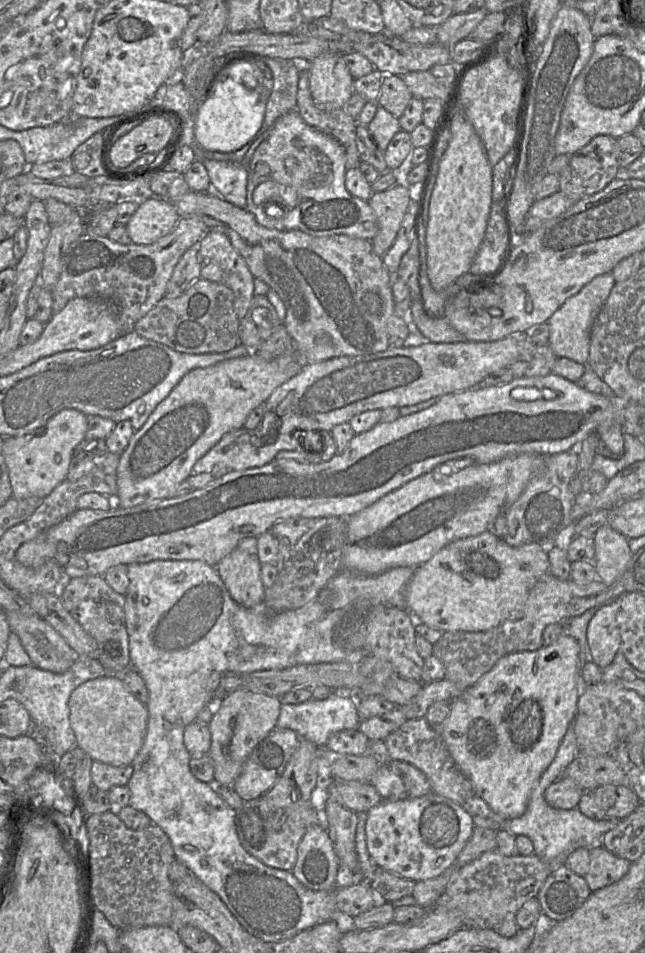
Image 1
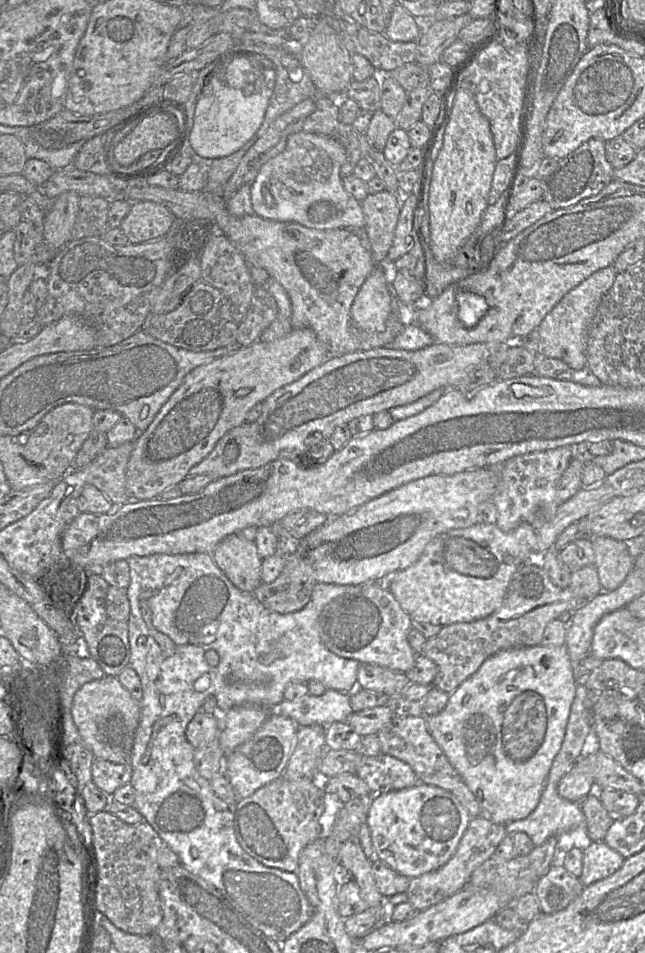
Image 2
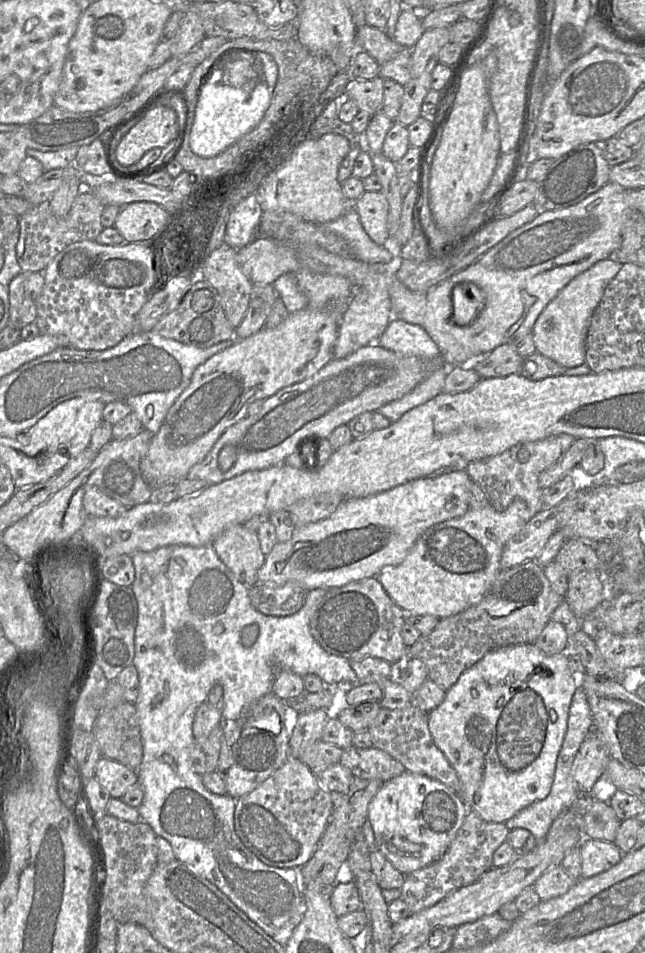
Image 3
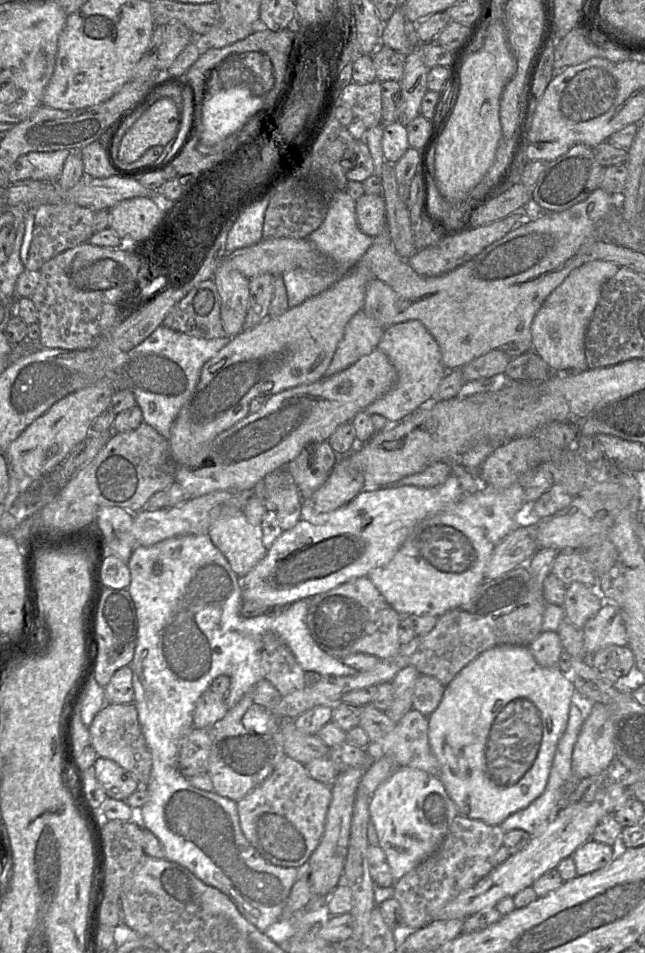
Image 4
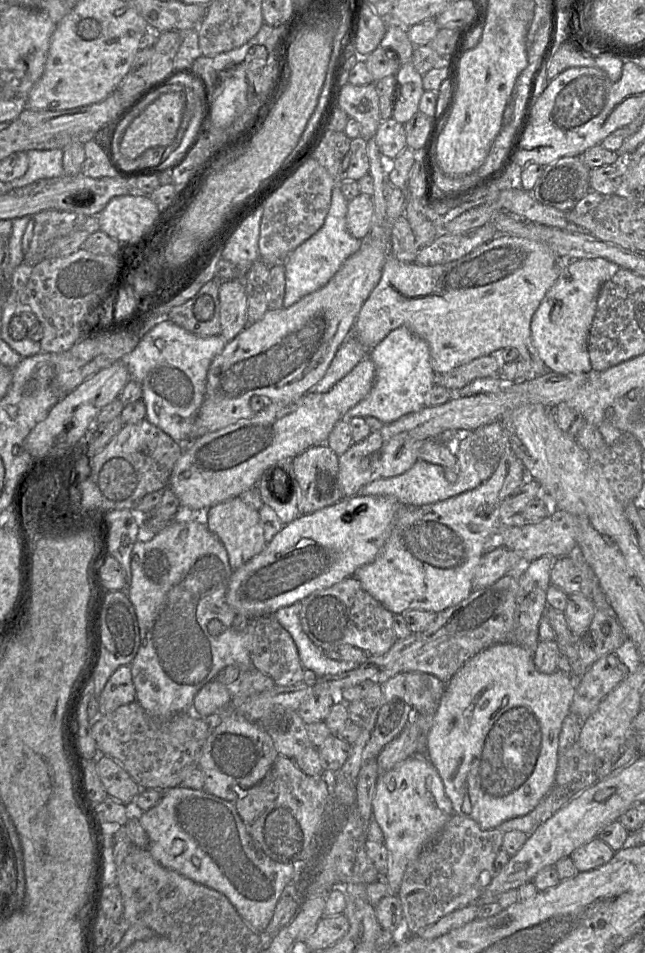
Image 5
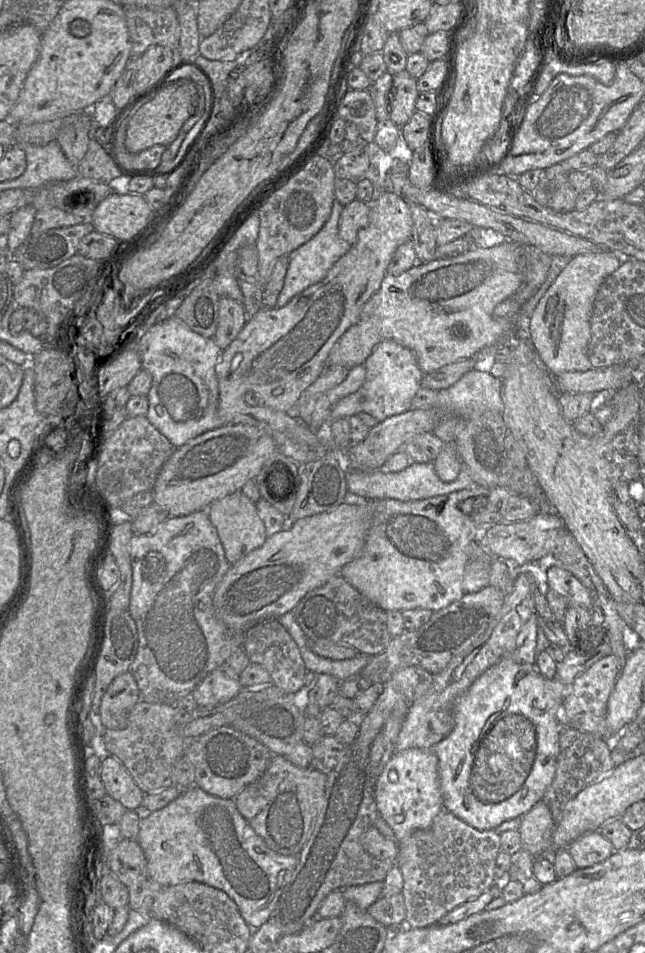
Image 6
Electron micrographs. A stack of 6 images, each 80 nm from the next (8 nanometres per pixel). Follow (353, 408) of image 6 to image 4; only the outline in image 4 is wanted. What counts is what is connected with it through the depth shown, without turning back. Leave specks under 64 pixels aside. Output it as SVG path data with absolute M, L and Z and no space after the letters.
M416 320L385 328L377 348L388 356L396 370L397 380L391 390L367 406L364 412L370 416L380 415L393 425L432 402L438 386L446 376L447 369L442 362L438 343L426 327Z

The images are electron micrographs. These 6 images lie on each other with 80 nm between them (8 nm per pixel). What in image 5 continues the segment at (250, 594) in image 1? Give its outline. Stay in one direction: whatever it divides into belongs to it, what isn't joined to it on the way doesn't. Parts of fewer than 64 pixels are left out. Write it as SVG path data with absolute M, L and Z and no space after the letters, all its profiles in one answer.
M239 497L220 502L207 510L207 527L224 545L232 570L259 554L266 545L258 511L244 503Z

